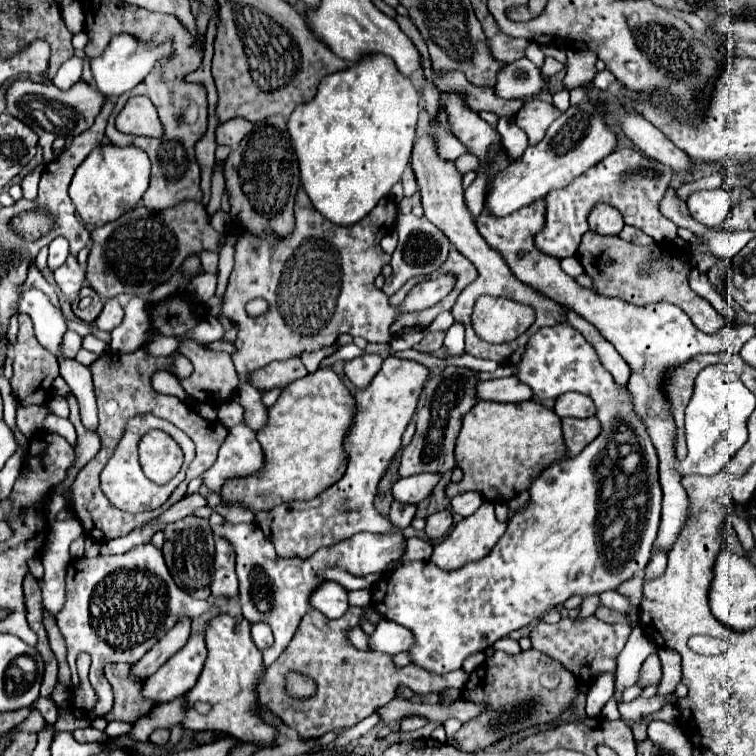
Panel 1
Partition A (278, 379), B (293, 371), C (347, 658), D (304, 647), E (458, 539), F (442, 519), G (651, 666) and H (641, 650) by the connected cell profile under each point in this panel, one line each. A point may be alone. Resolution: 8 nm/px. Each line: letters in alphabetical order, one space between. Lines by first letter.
A B
C D
E
F
G
H

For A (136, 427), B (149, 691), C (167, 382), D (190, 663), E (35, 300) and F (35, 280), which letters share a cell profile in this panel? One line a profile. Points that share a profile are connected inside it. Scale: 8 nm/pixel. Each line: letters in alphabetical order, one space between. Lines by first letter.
A
B D
C
E
F

